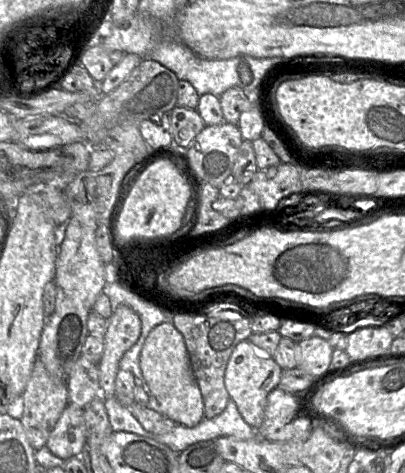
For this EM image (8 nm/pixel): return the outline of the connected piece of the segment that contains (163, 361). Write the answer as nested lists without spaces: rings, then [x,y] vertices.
[[[173,323],[155,326],[147,336],[139,356],[140,368],[158,412],[185,427],[194,427],[204,419],[204,402],[193,375],[182,334]]]

